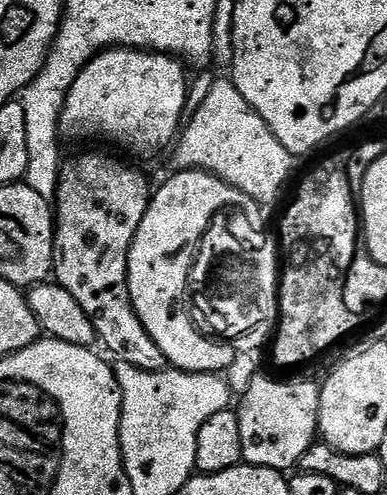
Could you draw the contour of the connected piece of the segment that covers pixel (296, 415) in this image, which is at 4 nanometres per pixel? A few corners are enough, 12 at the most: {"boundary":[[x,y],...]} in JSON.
{"boundary":[[253,378],[242,459],[292,471],[319,434],[316,381]]}

